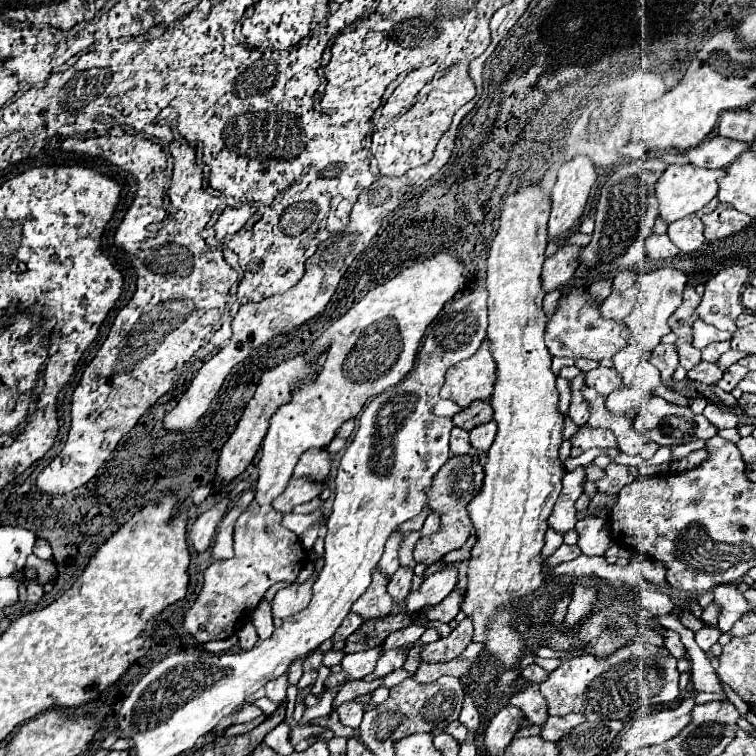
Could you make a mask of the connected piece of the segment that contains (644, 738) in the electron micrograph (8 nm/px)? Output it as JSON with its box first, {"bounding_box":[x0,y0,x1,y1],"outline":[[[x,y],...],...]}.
{"bounding_box":[619,698,695,752],"outline":[[[685,698],[677,708],[661,710],[655,714],[645,714],[633,722],[633,726],[623,732],[619,740],[619,748],[625,752],[653,746],[675,738],[691,720],[691,710],[695,706],[695,698]]]}

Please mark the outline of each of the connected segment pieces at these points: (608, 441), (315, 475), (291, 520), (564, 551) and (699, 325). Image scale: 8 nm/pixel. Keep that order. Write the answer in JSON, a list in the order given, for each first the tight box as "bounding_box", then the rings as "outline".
[{"bounding_box":[571,426,617,450],"outline":[[[581,426],[579,432],[573,436],[571,440],[573,446],[581,448],[581,450],[589,450],[589,448],[617,448],[617,440],[609,430],[603,428],[589,428],[589,426]]]},{"bounding_box":[293,448,329,482],"outline":[[[311,448],[305,452],[295,466],[293,478],[309,478],[313,482],[323,482],[329,474],[329,452],[321,448]]]},{"bounding_box":[281,510,323,536],"outline":[[[319,510],[319,512],[313,512],[313,514],[285,514],[283,520],[281,520],[281,524],[283,524],[287,530],[295,532],[297,536],[301,536],[311,524],[321,522],[321,520],[323,520],[323,514],[321,514],[321,510]]]},{"bounding_box":[543,544,582,572],"outline":[[[561,544],[557,549],[557,552],[547,560],[547,566],[543,566],[543,572],[547,572],[549,568],[555,568],[557,564],[562,562],[571,561],[582,554],[582,551],[577,545]]]},{"bounding_box":[693,320,731,350],"outline":[[[703,320],[693,322],[693,346],[697,350],[703,350],[711,342],[721,342],[721,340],[731,340],[731,334],[717,330],[713,324],[707,324]]]}]

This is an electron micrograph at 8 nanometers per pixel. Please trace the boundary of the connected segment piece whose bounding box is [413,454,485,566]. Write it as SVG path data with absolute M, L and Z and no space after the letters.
M461 454L461 456L449 456L449 460L443 464L443 466L451 466L451 468L443 468L429 490L425 490L427 498L429 498L429 508L433 512L439 514L439 532L433 532L431 536L421 536L415 544L415 550L413 550L413 558L415 562L421 562L425 566L431 566L435 562L439 562L447 552L451 550L457 550L461 548L469 534L473 532L473 526L471 526L471 520L469 520L469 514L467 514L467 504L481 492L483 488L483 470L479 468L481 462L471 456L471 454Z

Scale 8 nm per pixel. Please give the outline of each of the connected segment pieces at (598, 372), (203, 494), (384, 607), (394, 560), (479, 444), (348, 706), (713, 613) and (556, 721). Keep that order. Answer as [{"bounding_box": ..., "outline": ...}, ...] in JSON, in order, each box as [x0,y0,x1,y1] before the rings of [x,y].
[{"bounding_box":[587,366,623,396],"outline":[[[599,366],[599,368],[591,370],[591,372],[587,372],[587,386],[595,388],[603,396],[609,396],[611,392],[619,390],[623,386],[623,382],[621,382],[621,376],[619,376],[619,372],[615,368]]]},{"bounding_box":[192,482,213,505],"outline":[[[211,482],[200,484],[199,487],[192,492],[193,505],[200,505],[212,492],[213,486]]]},{"bounding_box":[351,570,393,620],"outline":[[[379,570],[373,572],[371,586],[353,602],[351,612],[359,614],[363,620],[385,618],[393,612],[393,602],[387,594],[387,580],[379,574]]]},{"bounding_box":[379,532,403,580],"outline":[[[393,532],[393,536],[387,540],[387,546],[385,546],[385,554],[379,562],[379,570],[381,574],[385,574],[389,580],[393,578],[393,574],[397,572],[399,568],[399,558],[397,558],[397,550],[399,550],[399,544],[401,544],[401,538],[403,534],[401,532]]]},{"bounding_box":[469,420,497,452],"outline":[[[493,420],[475,426],[475,428],[469,432],[469,434],[471,434],[471,446],[485,452],[485,450],[489,448],[489,444],[493,444],[495,432],[497,432],[497,424],[493,424]]]},{"bounding_box":[337,700,365,730],"outline":[[[353,700],[353,702],[345,702],[345,704],[341,704],[341,706],[337,708],[339,722],[341,722],[343,726],[353,728],[353,730],[359,728],[363,712],[365,712],[365,704],[363,704],[363,702],[355,702],[355,700]]]},{"bounding_box":[701,602,721,626],"outline":[[[711,602],[709,606],[703,608],[701,620],[703,620],[707,626],[717,626],[717,616],[719,616],[719,612],[721,612],[721,608],[719,608],[715,602]]]},{"bounding_box":[541,714,585,742],"outline":[[[569,714],[569,716],[563,716],[563,718],[549,716],[547,724],[543,724],[541,738],[557,742],[557,740],[561,740],[565,734],[569,734],[573,728],[577,728],[583,722],[585,722],[585,716],[581,716],[581,714]]]}]

